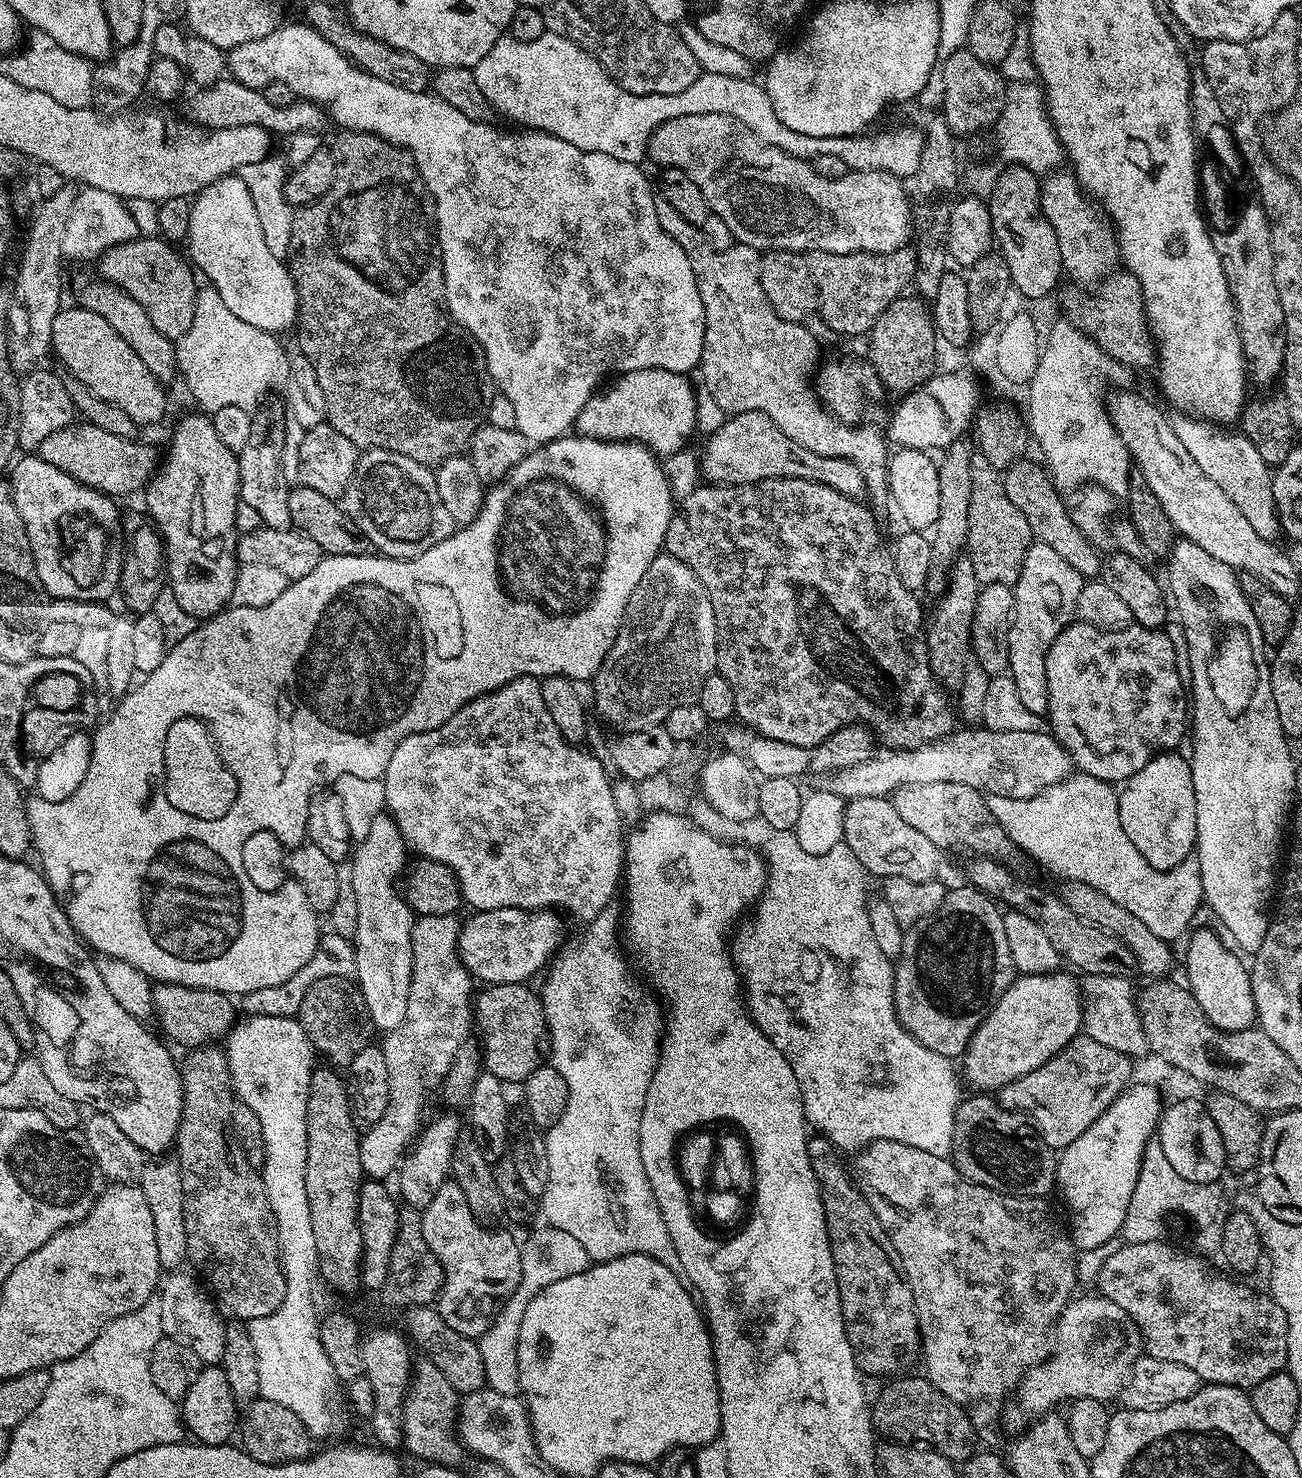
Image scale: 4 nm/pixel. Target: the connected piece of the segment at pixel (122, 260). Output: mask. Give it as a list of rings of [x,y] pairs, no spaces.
[[[139,235],[130,242],[122,242],[106,250],[98,261],[98,276],[130,294],[130,298],[137,300],[146,314],[150,314],[150,322],[154,322],[168,340],[178,342],[186,330],[190,330],[190,322],[194,322],[198,283],[193,265],[172,248],[175,247],[159,235]]]

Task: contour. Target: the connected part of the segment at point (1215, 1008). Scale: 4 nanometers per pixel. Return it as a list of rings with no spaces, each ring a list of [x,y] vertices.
[[[1206,928],[1194,932],[1189,935],[1191,938],[1184,954],[1185,981],[1189,992],[1217,1031],[1237,1032],[1253,1027],[1257,1021],[1256,1003],[1251,973],[1245,961],[1243,964],[1242,958],[1226,942],[1225,945],[1216,933]]]

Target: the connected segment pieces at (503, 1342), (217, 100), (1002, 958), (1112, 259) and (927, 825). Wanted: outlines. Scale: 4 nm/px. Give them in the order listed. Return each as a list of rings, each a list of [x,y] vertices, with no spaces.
[[[543,1226],[537,1232],[532,1232],[528,1236],[528,1241],[523,1241],[520,1249],[520,1257],[522,1258],[522,1278],[518,1290],[514,1290],[514,1294],[504,1303],[504,1307],[500,1309],[500,1313],[494,1318],[494,1322],[486,1331],[478,1338],[480,1345],[480,1353],[484,1359],[484,1378],[487,1387],[498,1390],[498,1394],[517,1395],[520,1392],[520,1379],[518,1378],[518,1354],[516,1347],[518,1346],[518,1330],[522,1326],[522,1314],[526,1314],[526,1306],[530,1306],[530,1302],[535,1296],[546,1286],[550,1286],[554,1282],[562,1282],[562,1278],[570,1278],[570,1274],[578,1274],[585,1272],[590,1266],[590,1261],[586,1250],[582,1250],[582,1246],[571,1234],[566,1234],[566,1230],[558,1230],[551,1226]]]
[[[225,78],[219,80],[209,88],[199,89],[195,93],[192,105],[188,112],[191,123],[205,129],[215,130],[217,128],[233,128],[234,126],[262,126],[267,128],[269,133],[277,134],[281,132],[284,138],[292,135],[293,132],[314,132],[319,133],[320,127],[326,124],[326,113],[318,104],[313,104],[310,100],[297,99],[290,105],[275,108],[264,97],[263,91],[259,88],[251,88],[242,82]]]
[[[963,887],[956,888],[953,892],[951,889],[945,895],[942,906],[938,906],[938,910],[930,914],[930,918],[914,922],[914,926],[905,931],[902,954],[896,957],[892,969],[894,1010],[898,1022],[913,1038],[922,1042],[926,1050],[934,1050],[934,1054],[949,1058],[963,1057],[978,1026],[990,1014],[998,998],[1006,994],[1018,975],[1014,958],[1010,958],[1004,918],[997,901],[976,888]]]
[[[1056,170],[1043,177],[1040,185],[1040,210],[1050,222],[1058,240],[1063,275],[1067,279],[1069,276],[1076,284],[1095,285],[1096,276],[1107,277],[1108,268],[1115,269],[1121,263],[1120,244],[1116,240],[1112,221],[1089,199],[1075,175],[1068,170],[1062,171]]]
[[[922,782],[902,786],[891,794],[890,799],[894,810],[898,810],[898,815],[909,826],[914,826],[914,830],[919,830],[942,850],[965,848],[972,852],[968,854],[1000,858],[1010,848],[1008,835],[989,811],[987,799],[976,788],[962,786],[962,782]]]

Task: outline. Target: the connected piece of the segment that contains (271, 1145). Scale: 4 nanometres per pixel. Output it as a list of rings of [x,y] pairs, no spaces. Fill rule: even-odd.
[[[245,1015],[239,1022],[233,1024],[231,1032],[228,1033],[226,1051],[235,1099],[250,1106],[250,1110],[258,1114],[258,1122],[262,1122],[264,1139],[262,1175],[276,1219],[280,1265],[286,1280],[286,1298],[282,1298],[282,1306],[274,1310],[274,1314],[266,1318],[254,1318],[246,1324],[250,1342],[254,1345],[254,1354],[258,1358],[260,1396],[270,1402],[278,1402],[278,1406],[286,1406],[286,1410],[291,1410],[298,1417],[298,1422],[306,1426],[309,1436],[313,1438],[328,1436],[336,1428],[336,1412],[332,1409],[334,1377],[330,1358],[326,1350],[322,1350],[318,1315],[316,1316],[316,1296],[312,1293],[316,1284],[318,1285],[320,1263],[318,1246],[314,1242],[314,1229],[310,1223],[310,1202],[306,1202],[306,1102],[310,1094],[314,1049],[310,1038],[306,1038],[299,1019]]]

